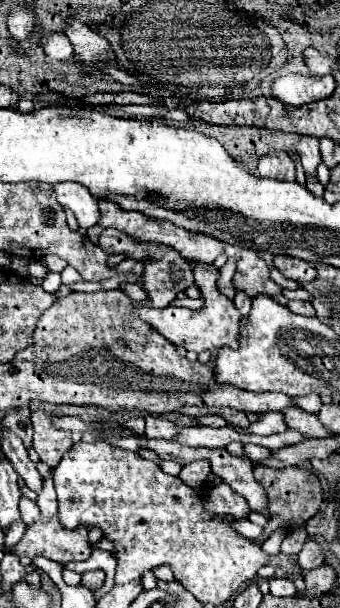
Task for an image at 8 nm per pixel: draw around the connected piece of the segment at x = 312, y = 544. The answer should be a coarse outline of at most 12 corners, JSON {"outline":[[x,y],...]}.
{"outline":[[307,540],[297,556],[301,570],[323,564],[323,550],[315,540]]}

